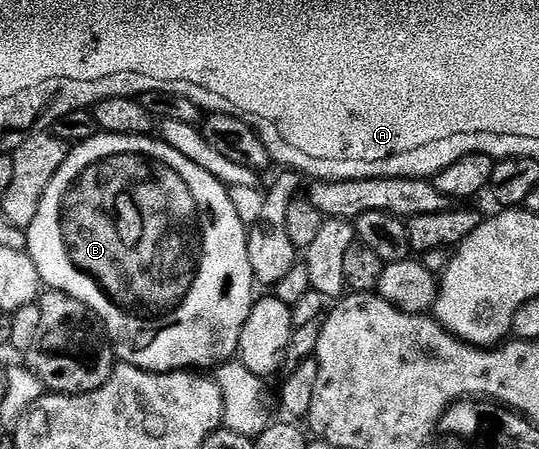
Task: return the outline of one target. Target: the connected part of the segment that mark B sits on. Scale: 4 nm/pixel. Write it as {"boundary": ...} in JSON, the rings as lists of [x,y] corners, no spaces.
{"boundary":[[[97,134],[91,140],[86,140],[83,144],[74,144],[70,149],[70,157],[64,162],[64,166],[60,166],[60,170],[56,170],[56,178],[52,178],[52,182],[48,186],[48,190],[44,194],[44,198],[40,202],[40,210],[36,214],[36,218],[32,222],[30,228],[25,229],[27,242],[29,244],[28,251],[32,262],[36,262],[36,270],[40,270],[40,278],[43,285],[47,289],[63,292],[72,298],[79,300],[81,304],[86,304],[91,312],[98,317],[106,326],[107,332],[110,334],[110,343],[114,345],[114,355],[123,364],[131,364],[137,368],[142,368],[145,372],[180,372],[183,370],[214,370],[225,364],[227,361],[233,361],[238,354],[240,346],[240,330],[244,330],[244,322],[248,322],[248,314],[252,310],[256,299],[256,281],[252,274],[252,262],[248,262],[248,227],[240,220],[236,214],[236,208],[229,198],[230,189],[226,185],[221,184],[216,178],[212,178],[212,174],[208,174],[208,170],[200,170],[200,166],[196,166],[196,162],[188,162],[188,158],[184,158],[184,154],[172,150],[172,146],[168,146],[161,138],[151,138],[150,136],[108,136],[105,134]]]}

